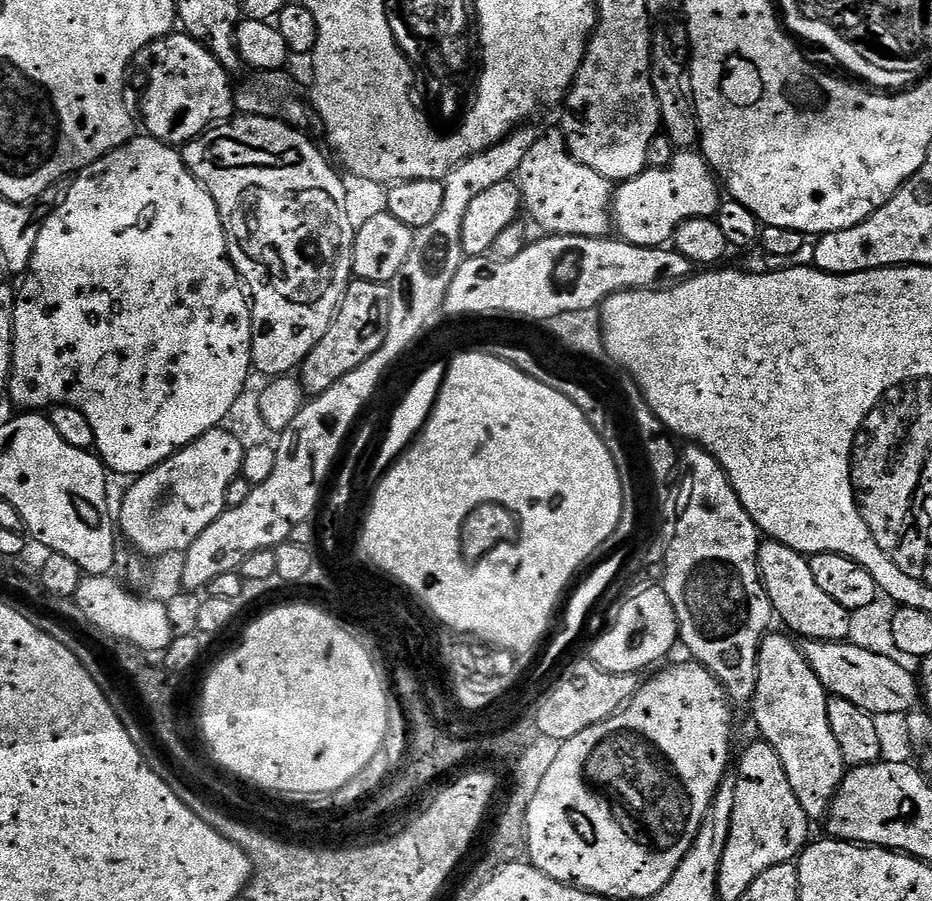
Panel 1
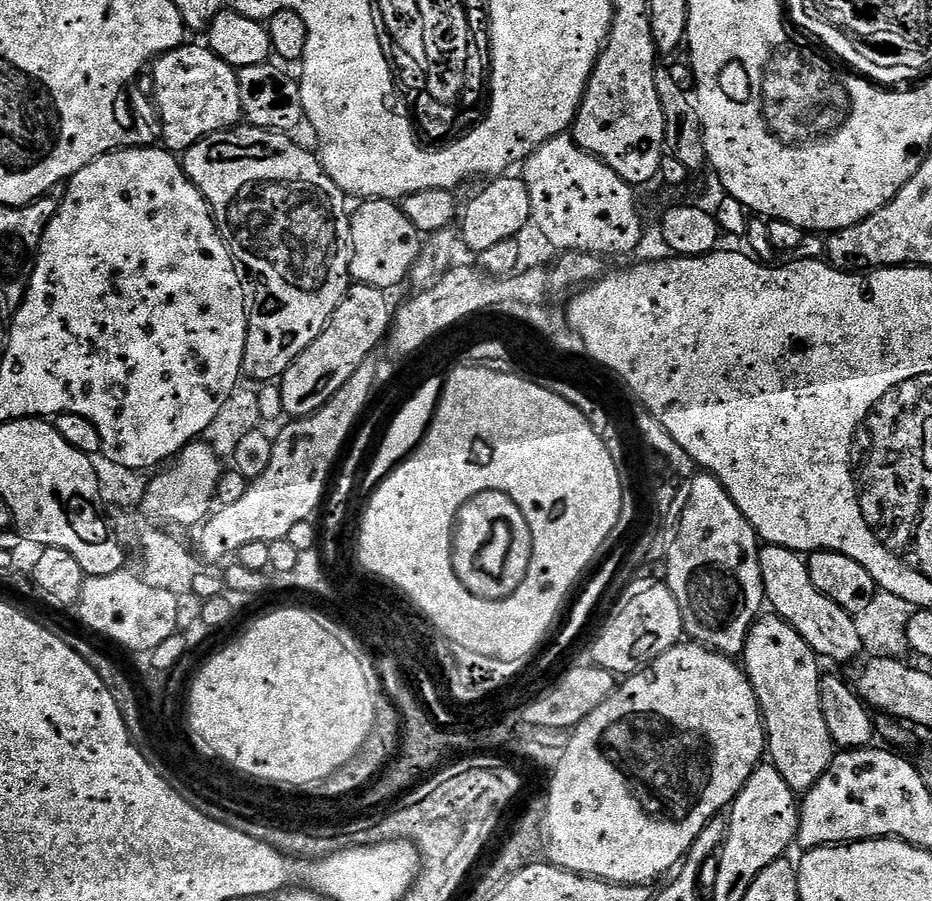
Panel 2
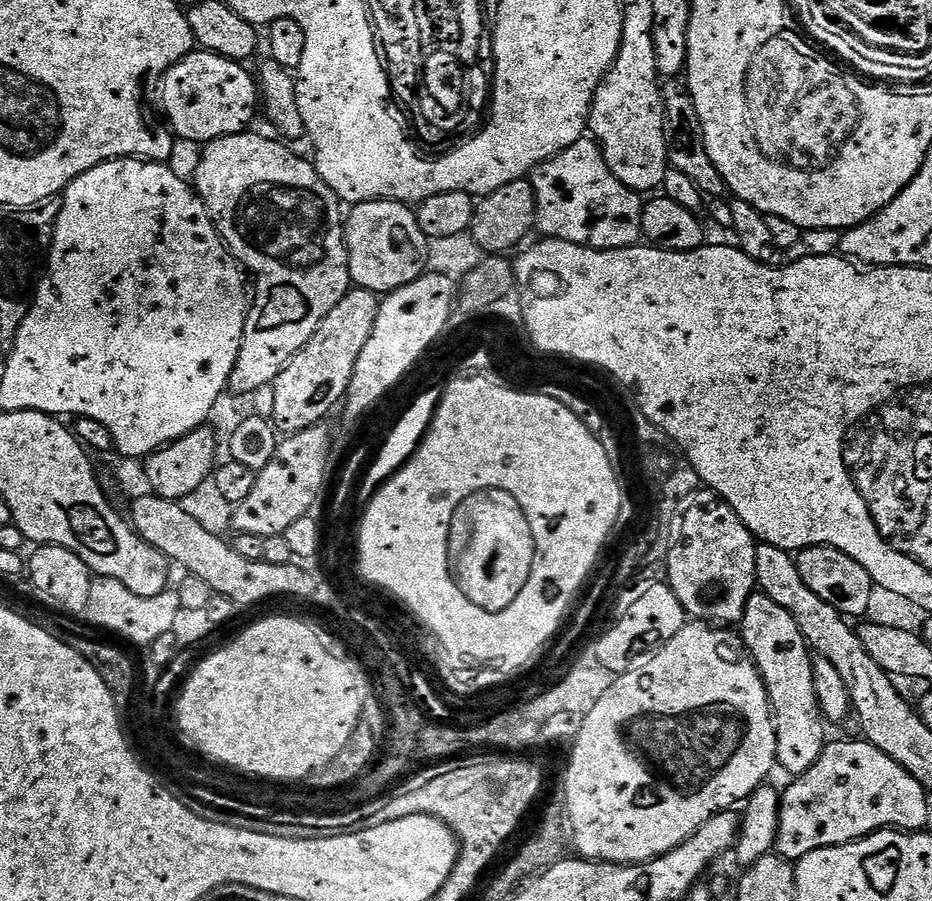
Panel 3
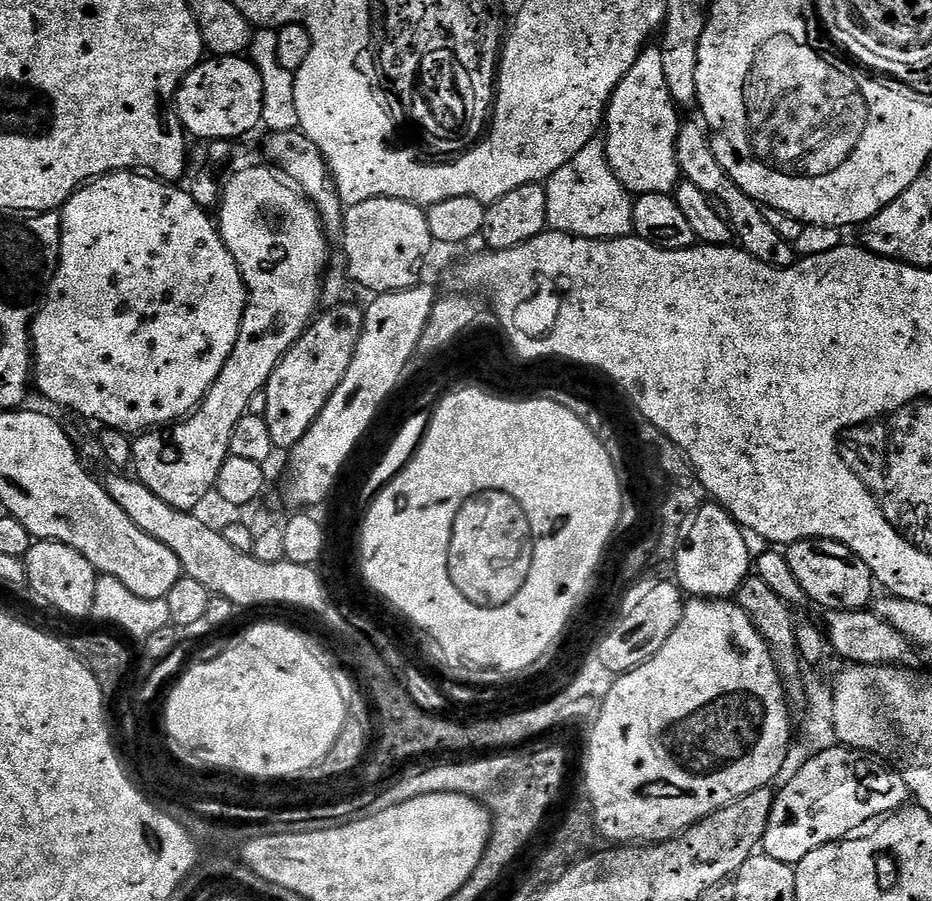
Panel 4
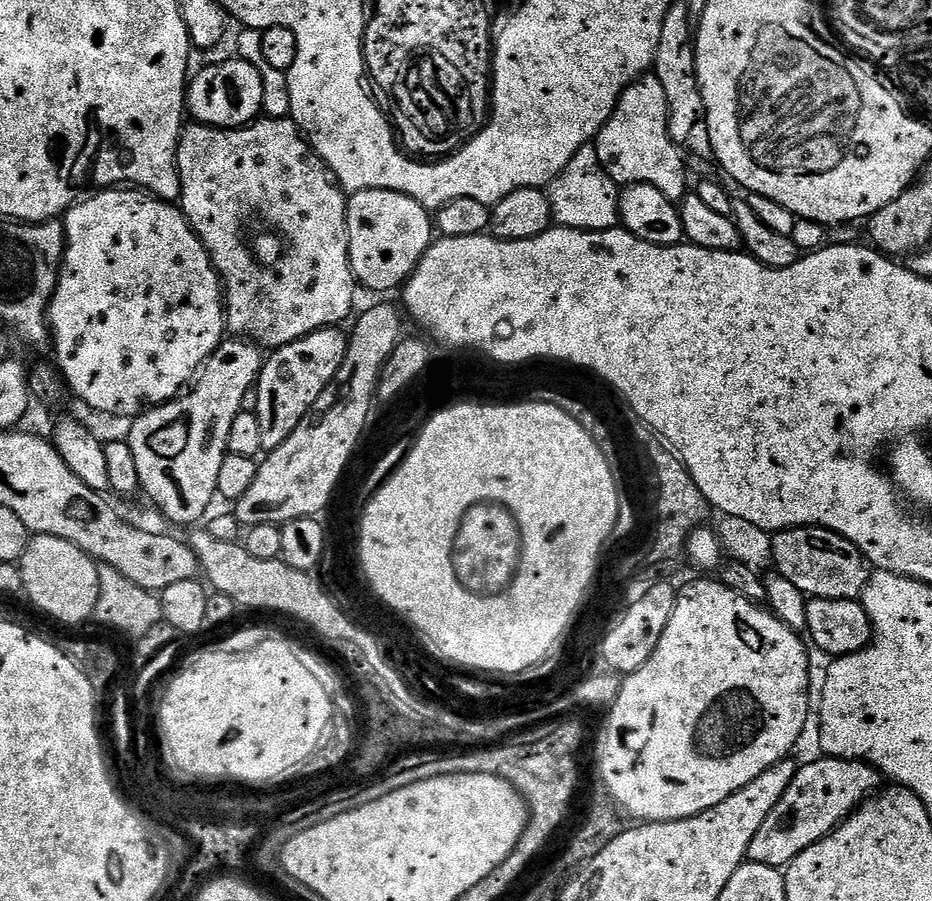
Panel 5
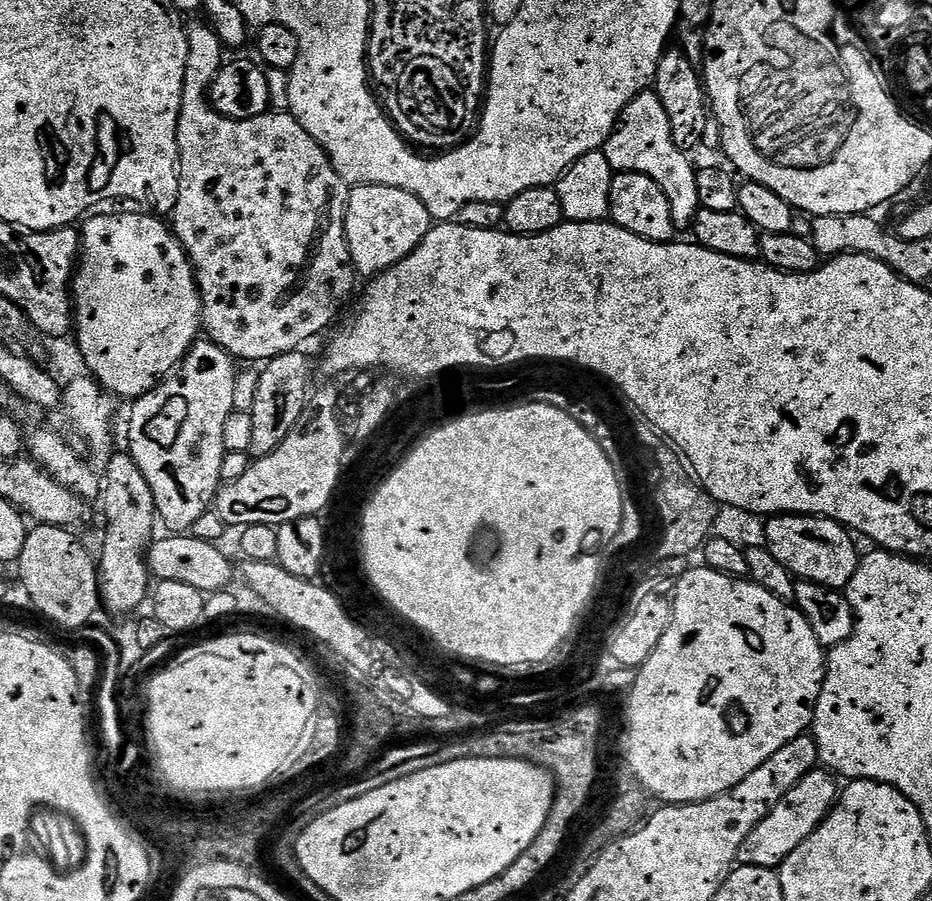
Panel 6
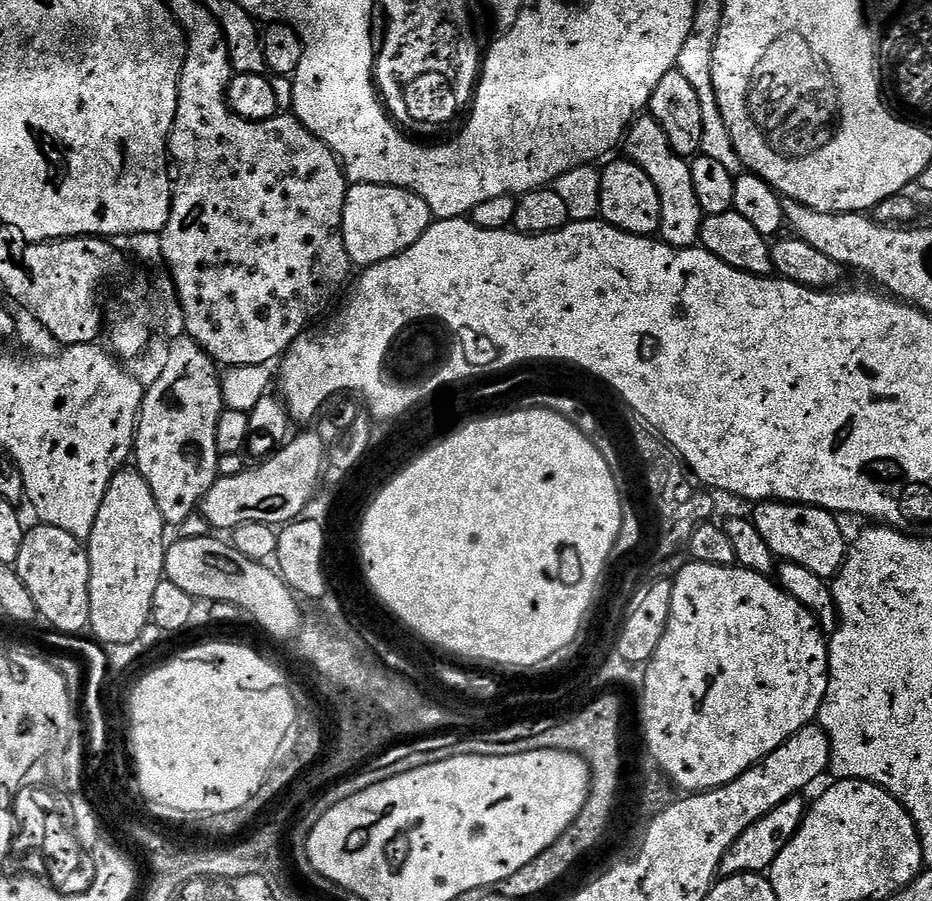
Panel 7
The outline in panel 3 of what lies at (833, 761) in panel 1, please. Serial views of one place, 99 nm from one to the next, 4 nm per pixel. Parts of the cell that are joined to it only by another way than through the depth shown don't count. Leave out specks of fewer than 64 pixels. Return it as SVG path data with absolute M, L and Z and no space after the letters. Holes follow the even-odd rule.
M755 591L746 602L746 610L738 625L738 635L758 666L762 682L768 691L772 716L776 719L776 762L789 772L789 777L801 776L822 754L826 743L826 721L820 715L818 698L814 694L813 653L810 651L794 614L778 606L774 598Z

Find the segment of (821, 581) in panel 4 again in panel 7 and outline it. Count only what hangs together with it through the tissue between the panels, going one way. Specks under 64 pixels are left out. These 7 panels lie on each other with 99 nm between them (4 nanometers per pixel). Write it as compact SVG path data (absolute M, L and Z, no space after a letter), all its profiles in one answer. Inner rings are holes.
M766 500L755 505L756 508L750 513L752 524L766 538L766 546L781 561L789 560L798 566L806 566L810 574L818 574L823 580L831 581L844 565L846 555L846 540L844 544L844 532L840 529L840 524L833 513L826 511L824 508L815 508L809 504L786 504L782 500Z

